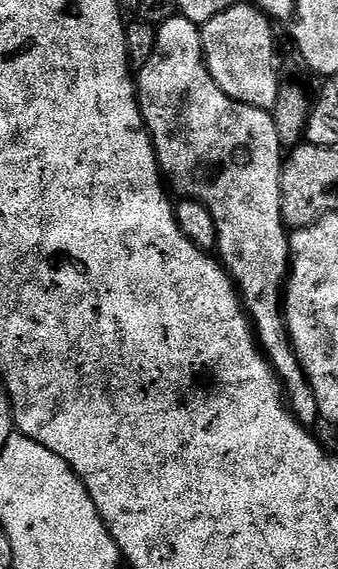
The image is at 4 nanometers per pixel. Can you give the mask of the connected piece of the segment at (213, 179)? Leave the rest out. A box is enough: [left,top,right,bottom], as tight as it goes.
[136,34,320,425]

